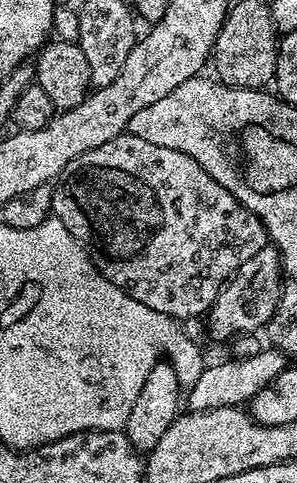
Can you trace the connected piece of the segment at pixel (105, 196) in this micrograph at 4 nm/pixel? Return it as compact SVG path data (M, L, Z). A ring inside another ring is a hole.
M128 132L108 140L108 144L100 144L100 148L92 148L92 152L84 152L84 156L68 163L62 169L60 180L53 183L50 209L53 217L58 218L60 224L64 224L68 232L72 232L75 240L85 246L95 268L105 278L112 280L116 288L132 296L132 300L140 300L140 304L148 304L148 308L175 320L201 319L201 314L203 317L214 305L218 293L233 278L240 264L244 264L244 260L249 260L251 256L256 256L256 252L260 252L260 248L268 244L262 221L252 212L248 212L248 208L241 206L236 199L231 198L228 188L216 184L216 180L212 180L212 176L208 176L208 172L204 172L204 168L200 168L200 164L196 164L192 156L184 156L184 152L176 152L176 148L160 148L156 144L148 144L148 140L140 140L140 136L132 136Z

